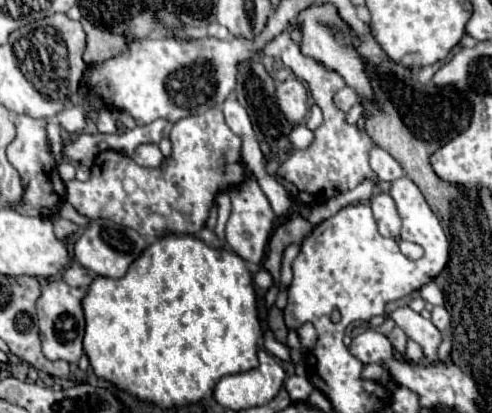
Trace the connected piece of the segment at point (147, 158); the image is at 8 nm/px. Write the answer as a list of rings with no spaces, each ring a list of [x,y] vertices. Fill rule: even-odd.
[[[145,144],[145,146],[139,146],[133,154],[133,160],[139,164],[139,166],[145,166],[145,168],[153,168],[153,166],[159,166],[161,160],[163,160],[163,154],[159,150],[157,144]]]

